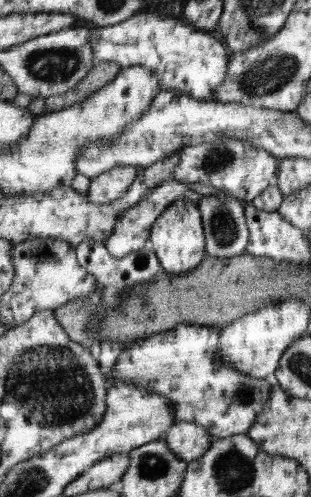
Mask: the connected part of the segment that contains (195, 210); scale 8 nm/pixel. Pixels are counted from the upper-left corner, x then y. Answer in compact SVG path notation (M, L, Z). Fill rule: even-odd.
M178 199L163 212L151 230L149 246L158 257L161 268L168 274L193 271L204 258L204 235L201 209L193 201Z

